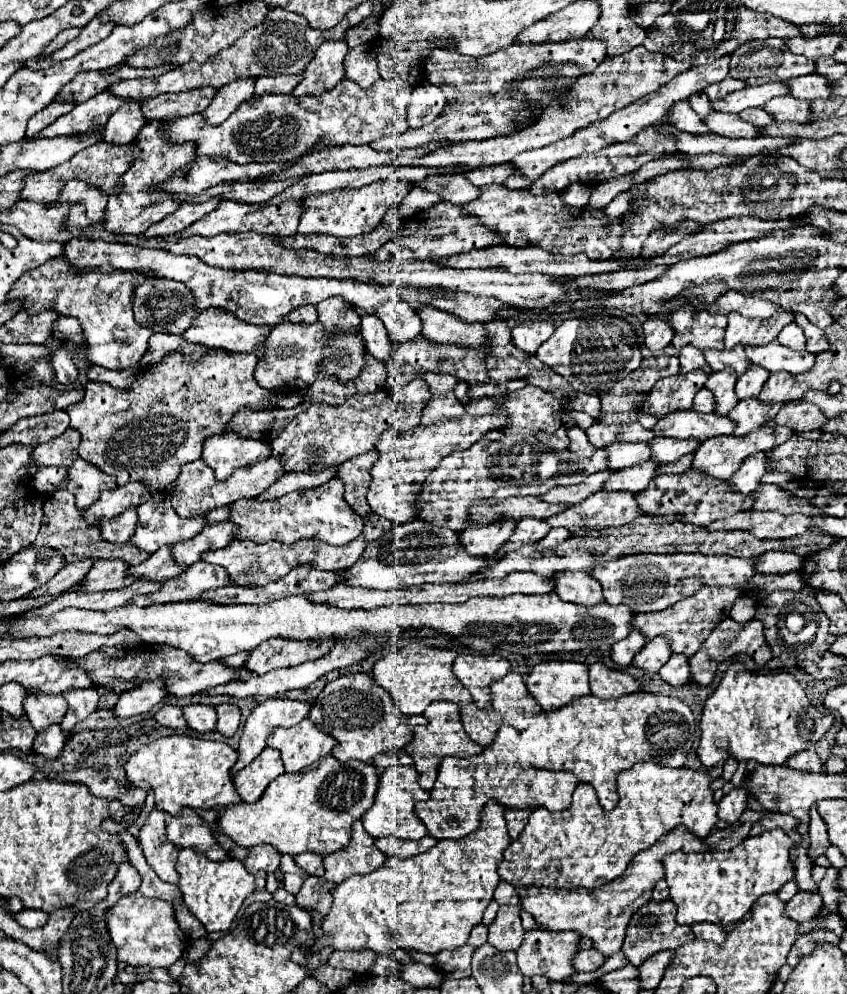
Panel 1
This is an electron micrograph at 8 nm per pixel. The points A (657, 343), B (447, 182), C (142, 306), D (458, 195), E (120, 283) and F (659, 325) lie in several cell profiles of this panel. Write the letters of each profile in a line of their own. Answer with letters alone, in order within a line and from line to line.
A F
B D
C
E

